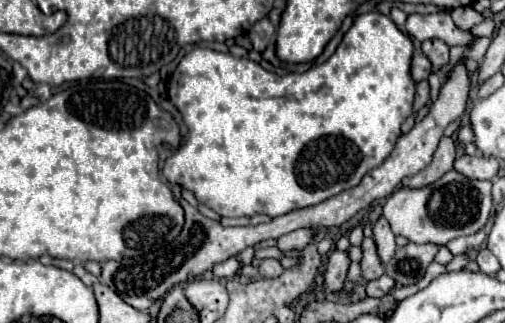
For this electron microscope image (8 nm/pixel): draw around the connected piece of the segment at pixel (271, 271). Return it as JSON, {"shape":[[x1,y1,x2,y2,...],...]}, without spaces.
{"shape":[[263,259,261,265,259,265,259,275,261,277,267,277,267,279,273,279,273,277,279,277,283,273,283,265,279,259]]}

